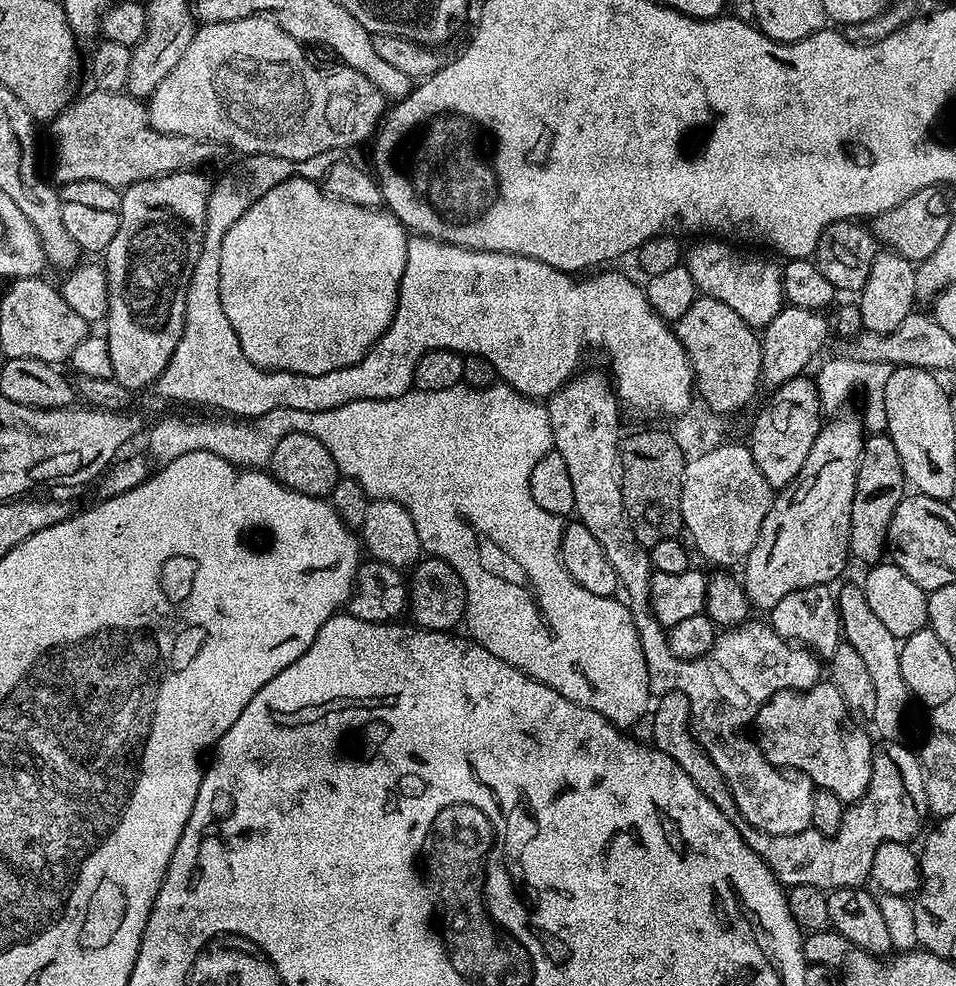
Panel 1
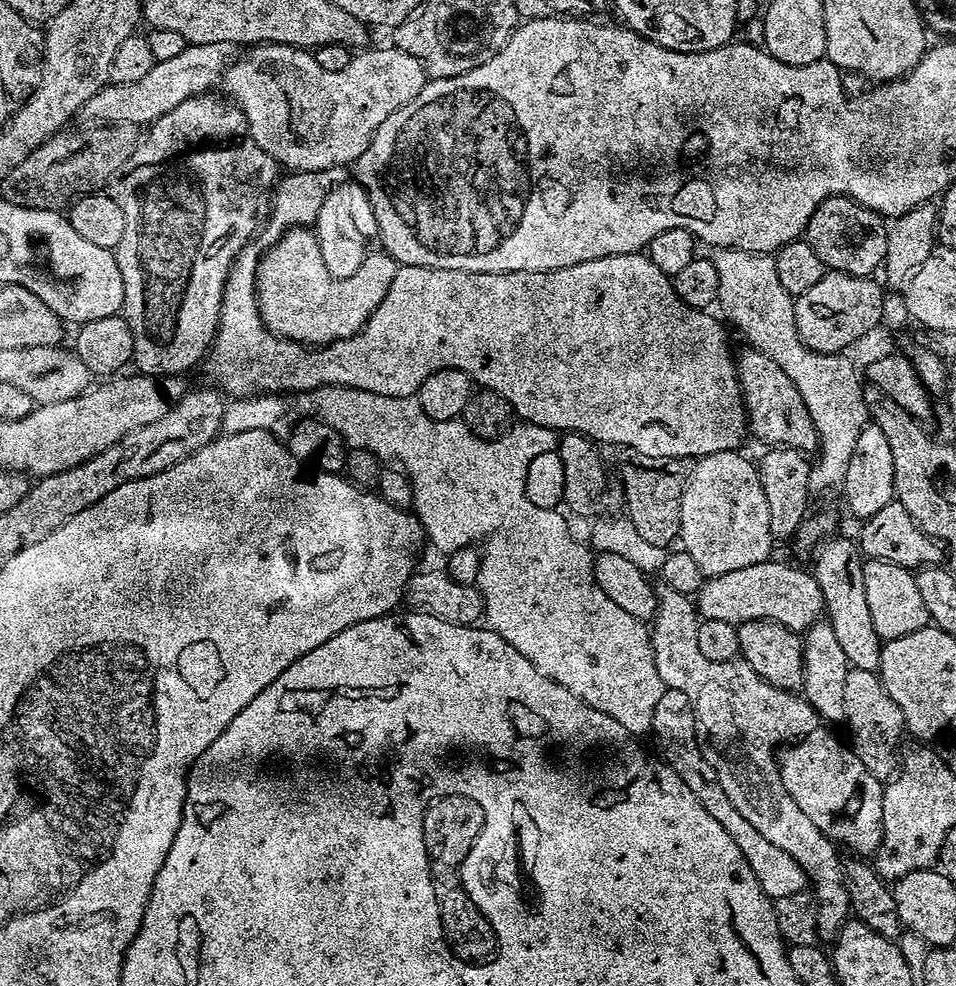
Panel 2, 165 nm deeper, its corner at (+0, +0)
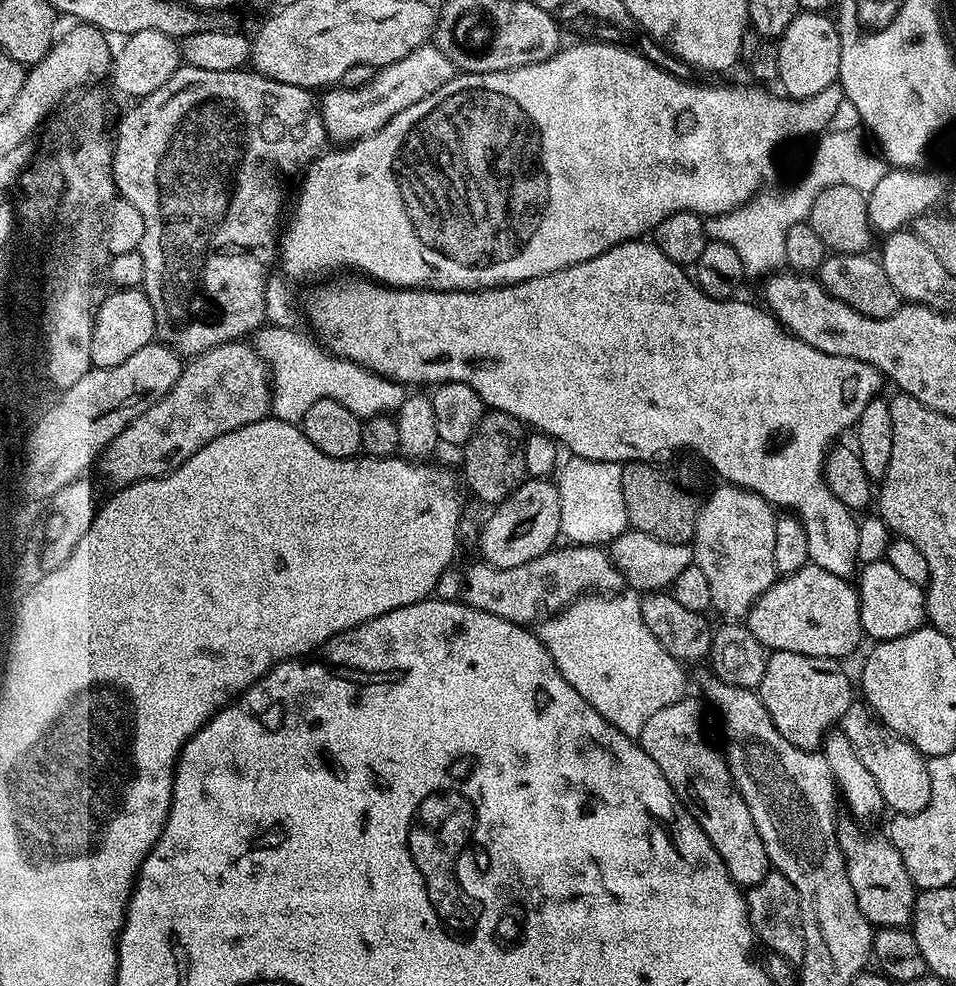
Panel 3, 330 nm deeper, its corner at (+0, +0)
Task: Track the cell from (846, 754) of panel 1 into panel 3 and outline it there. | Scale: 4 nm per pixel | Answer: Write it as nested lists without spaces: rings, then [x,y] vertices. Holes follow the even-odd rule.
[[[851,818],[837,823],[836,837],[846,862],[850,886],[858,898],[858,910],[877,929],[904,928],[912,923],[918,889],[913,884],[902,858],[887,835],[863,832],[861,825]]]

